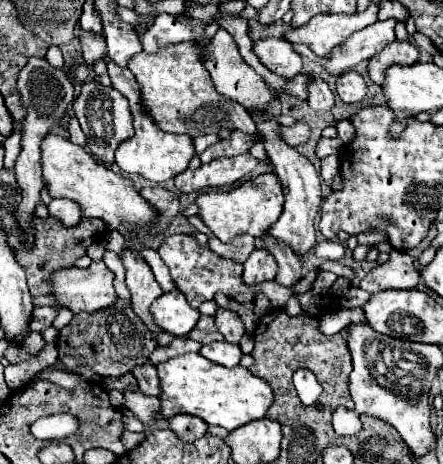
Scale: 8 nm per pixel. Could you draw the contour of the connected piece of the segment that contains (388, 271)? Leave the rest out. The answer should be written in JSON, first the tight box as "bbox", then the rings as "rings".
{"bbox":[360,250,420,294],"rings":[[[392,250],[390,260],[386,264],[372,268],[360,282],[360,288],[370,294],[376,294],[392,288],[410,290],[416,288],[418,282],[420,282],[420,274],[414,268],[414,258],[406,252]]]}

